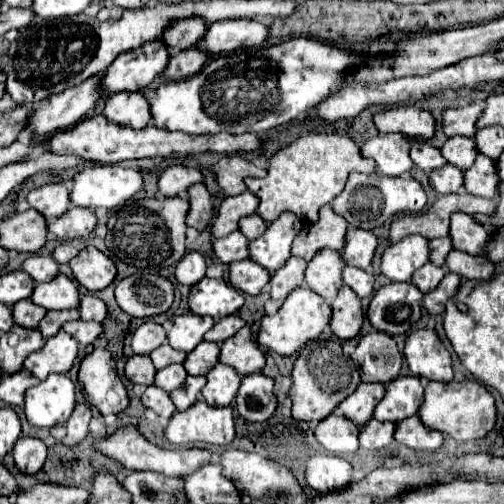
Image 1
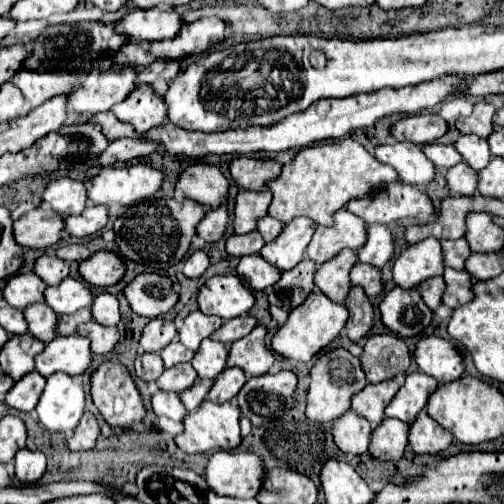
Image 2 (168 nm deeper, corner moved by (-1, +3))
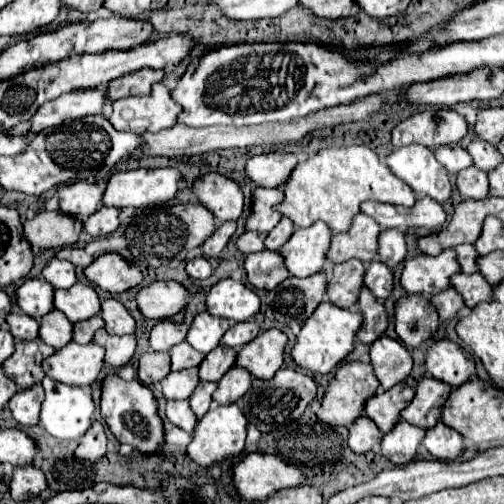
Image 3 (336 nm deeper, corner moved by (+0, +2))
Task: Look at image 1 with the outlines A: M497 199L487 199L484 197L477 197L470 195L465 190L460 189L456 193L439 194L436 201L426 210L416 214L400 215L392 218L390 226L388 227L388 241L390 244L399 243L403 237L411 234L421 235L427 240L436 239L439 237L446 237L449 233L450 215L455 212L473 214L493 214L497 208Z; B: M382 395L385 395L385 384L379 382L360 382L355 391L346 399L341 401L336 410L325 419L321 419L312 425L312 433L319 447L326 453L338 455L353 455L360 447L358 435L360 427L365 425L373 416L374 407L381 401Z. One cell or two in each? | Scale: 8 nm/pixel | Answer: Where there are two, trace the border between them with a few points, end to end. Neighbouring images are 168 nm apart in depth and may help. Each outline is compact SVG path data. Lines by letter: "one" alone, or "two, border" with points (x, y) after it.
A: one
B: two, border (334, 411), (339, 415), (345, 416), (359, 427)

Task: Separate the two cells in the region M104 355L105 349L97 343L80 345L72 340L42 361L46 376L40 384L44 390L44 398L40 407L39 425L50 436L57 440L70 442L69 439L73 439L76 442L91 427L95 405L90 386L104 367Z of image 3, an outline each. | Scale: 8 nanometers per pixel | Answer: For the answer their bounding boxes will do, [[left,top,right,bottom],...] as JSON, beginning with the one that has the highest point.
[[42,340,105,389],[39,376,94,442]]

